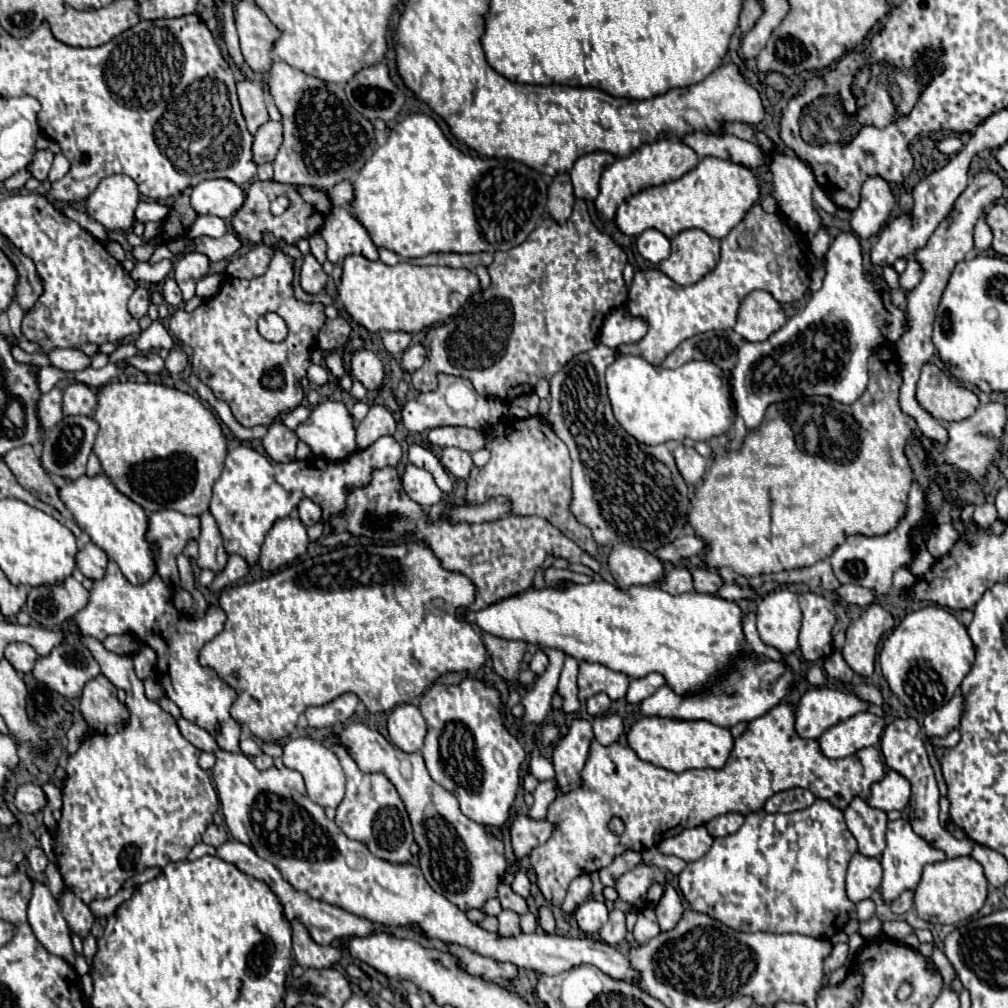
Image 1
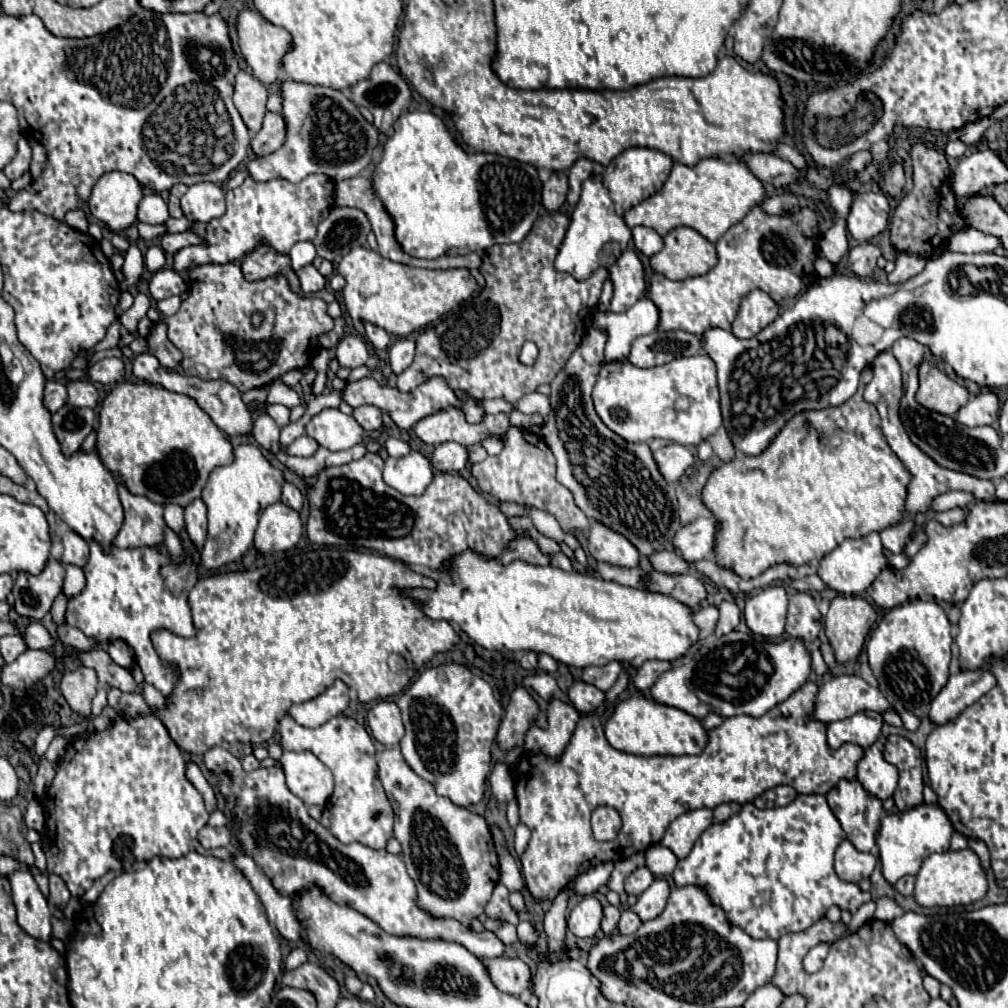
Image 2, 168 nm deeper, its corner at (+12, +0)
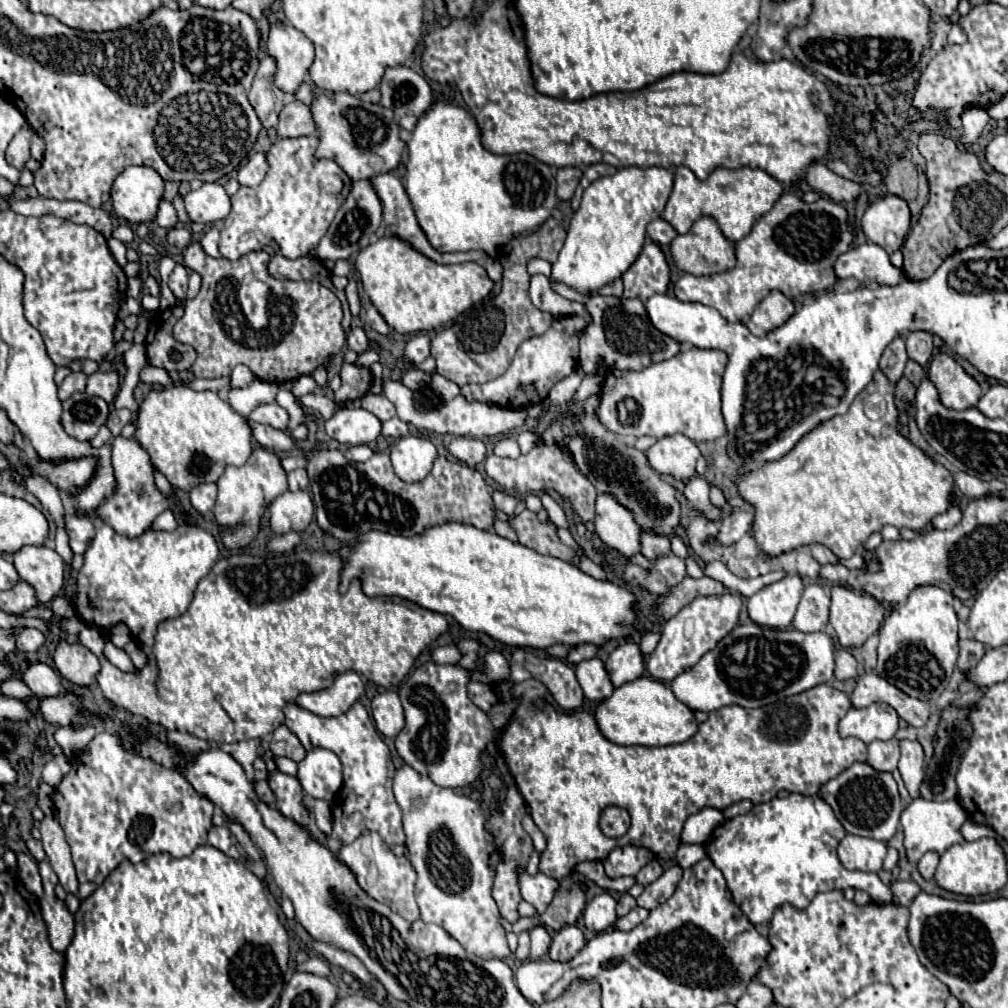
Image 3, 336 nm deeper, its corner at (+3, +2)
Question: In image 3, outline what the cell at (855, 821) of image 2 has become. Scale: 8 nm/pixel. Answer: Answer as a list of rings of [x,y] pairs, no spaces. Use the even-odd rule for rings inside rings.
[[[858,761],[848,769],[844,769],[844,773],[840,773],[838,777],[830,779],[818,791],[818,797],[822,797],[832,807],[836,819],[848,833],[872,837],[878,841],[888,841],[898,831],[902,799],[892,773],[880,773],[872,769],[868,763]]]

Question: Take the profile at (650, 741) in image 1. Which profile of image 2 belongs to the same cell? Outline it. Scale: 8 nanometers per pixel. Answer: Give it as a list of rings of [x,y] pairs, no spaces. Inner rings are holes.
[[[645,695],[629,697],[615,707],[613,715],[605,723],[605,737],[613,749],[639,757],[699,755],[703,753],[703,747],[707,747],[707,729],[699,719],[681,709],[659,705]]]

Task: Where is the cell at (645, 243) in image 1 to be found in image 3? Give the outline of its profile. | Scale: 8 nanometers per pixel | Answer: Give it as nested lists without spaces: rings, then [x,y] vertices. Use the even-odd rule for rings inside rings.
[[[658,217],[656,221],[648,223],[648,235],[654,243],[658,245],[668,245],[674,237],[676,237],[676,231],[672,229],[672,225],[668,221],[664,221],[662,217]]]

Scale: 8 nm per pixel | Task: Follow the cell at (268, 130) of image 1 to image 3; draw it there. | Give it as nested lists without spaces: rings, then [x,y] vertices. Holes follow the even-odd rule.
[[[290,101],[284,105],[278,123],[278,137],[302,137],[318,133],[316,123],[312,121],[310,105],[302,101]]]

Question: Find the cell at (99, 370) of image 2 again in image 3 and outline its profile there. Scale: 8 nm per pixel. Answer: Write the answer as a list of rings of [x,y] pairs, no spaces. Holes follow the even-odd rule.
[[[72,361],[72,365],[68,365],[72,371],[84,371],[86,375],[92,375],[98,371],[98,363],[94,361]]]

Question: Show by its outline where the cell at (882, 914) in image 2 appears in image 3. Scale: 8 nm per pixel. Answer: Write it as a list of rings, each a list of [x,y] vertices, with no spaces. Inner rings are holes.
[[[896,881],[892,885],[892,895],[894,895],[894,903],[898,905],[910,905],[910,901],[920,893],[920,887],[916,881]]]

